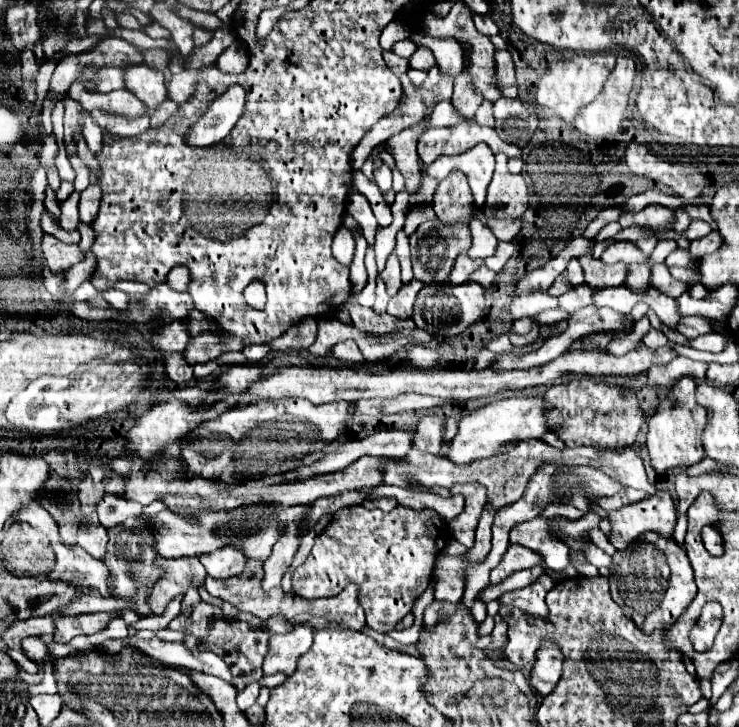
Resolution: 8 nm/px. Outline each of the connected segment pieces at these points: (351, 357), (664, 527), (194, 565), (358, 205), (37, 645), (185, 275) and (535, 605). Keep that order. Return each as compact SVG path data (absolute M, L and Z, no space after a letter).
M345 340L345 342L339 342L335 348L333 348L333 356L337 360L343 360L345 364L353 364L353 366L359 366L365 362L361 350L357 348L357 344L353 340Z
M657 492L645 500L625 504L615 512L609 512L611 534L607 540L617 550L627 550L635 538L647 530L655 530L663 536L671 536L677 522L677 510L669 492Z
M197 556L155 558L153 564L163 570L163 576L153 584L151 596L147 598L147 604L153 614L163 614L169 600L173 600L177 594L185 594L191 582L203 586L203 578L207 576Z
M351 194L349 196L347 214L351 214L359 222L365 240L369 242L369 246L373 246L379 226L377 226L377 220L375 220L373 212L371 212L371 206L369 206L369 202L367 202L367 198L363 194Z
M37 636L25 638L25 640L23 640L23 648L25 648L27 656L31 656L31 658L41 658L41 656L47 654L47 646L45 646Z
M173 268L169 272L169 278L165 280L165 284L173 290L179 290L179 292L187 292L187 286L189 286L189 270L185 268Z
M541 574L537 578L537 582L533 582L531 586L527 588L521 588L521 590L513 590L513 592L507 592L503 594L499 600L501 604L513 604L517 606L519 610L531 614L531 616L547 616L547 604L545 604L545 594L553 588L553 580L545 574Z

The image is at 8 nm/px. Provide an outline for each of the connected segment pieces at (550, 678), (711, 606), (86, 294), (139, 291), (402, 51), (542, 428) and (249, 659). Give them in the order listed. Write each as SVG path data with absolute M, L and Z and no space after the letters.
M545 640L541 650L537 652L537 660L531 672L531 686L541 697L547 696L555 684L559 682L563 670L563 656L557 644Z
M707 602L703 606L703 612L693 626L693 632L689 632L689 640L698 652L707 651L712 647L717 634L717 628L721 626L721 604L719 602Z
M85 282L85 284L81 284L81 286L75 290L73 298L75 298L75 300L79 300L79 302L85 302L85 300L89 300L89 298L91 298L91 296L95 296L95 294L97 294L95 286L93 286L91 282Z
M126 280L116 281L112 285L112 288L123 290L125 293L129 294L129 298L131 298L131 300L135 300L135 302L141 302L141 300L143 300L143 296L149 292L149 286Z
M408 38L396 42L392 48L392 51L401 57L410 59L416 49L417 46Z
M511 396L497 402L491 402L459 420L459 430L455 440L449 444L449 460L455 464L467 464L473 460L483 460L495 454L501 446L509 444L515 438L529 440L529 438L541 438L549 426L545 420L545 412L549 410L549 404L541 396Z
M197 602L191 608L191 614L185 622L185 638L183 644L189 648L201 648L205 646L207 650L215 652L217 656L223 658L223 662L229 666L233 680L231 684L237 690L243 690L249 682L261 680L263 670L263 658L267 656L267 644L273 634L285 634L291 632L293 624L283 618L283 616L271 616L267 620L259 620L253 614L243 614L237 608L229 606L229 602L223 602L223 606L207 604L207 602Z

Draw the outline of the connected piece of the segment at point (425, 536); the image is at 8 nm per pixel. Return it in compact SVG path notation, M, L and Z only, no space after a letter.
M347 506L341 508L325 532L317 538L309 558L303 566L293 572L293 592L297 584L297 596L301 598L321 598L321 596L335 596L347 584L359 586L359 598L367 616L367 626L377 632L391 632L395 630L397 622L411 612L413 600L423 594L431 582L435 558L447 546L449 526L447 522L429 508L413 510L405 506L397 506L393 512L381 510L367 510L363 506Z

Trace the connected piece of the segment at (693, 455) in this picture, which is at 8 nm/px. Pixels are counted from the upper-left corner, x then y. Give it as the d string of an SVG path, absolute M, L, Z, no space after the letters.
M681 378L677 380L667 398L663 398L655 410L655 414L649 418L649 430L647 430L647 450L651 456L651 464L657 472L665 472L667 468L675 466L693 466L699 460L703 460L703 446L701 446L701 434L707 424L707 410L695 402L695 382L693 378Z

